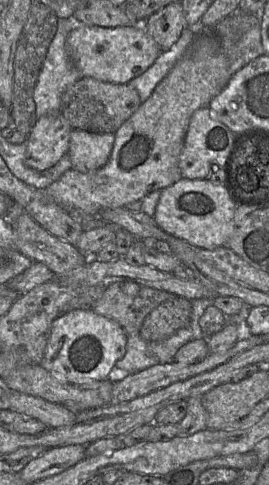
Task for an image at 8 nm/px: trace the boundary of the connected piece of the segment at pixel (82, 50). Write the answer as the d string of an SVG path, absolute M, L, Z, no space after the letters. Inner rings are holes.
M77 24L67 36L66 47L73 64L83 77L117 84L127 84L144 73L162 51L142 24L112 28Z

